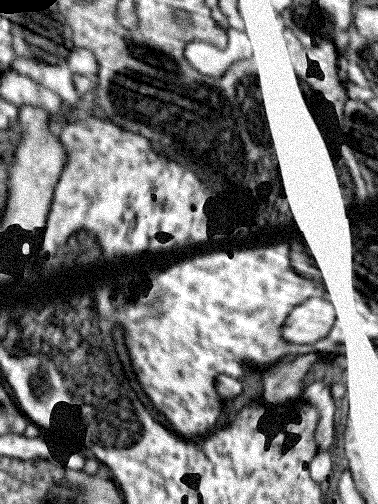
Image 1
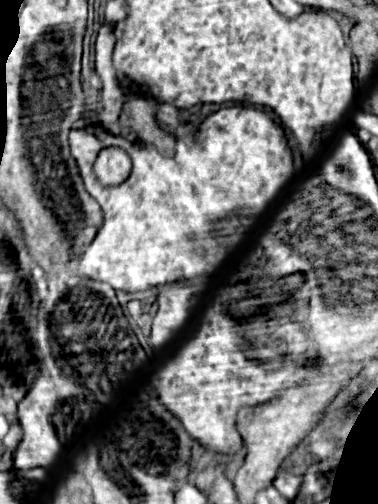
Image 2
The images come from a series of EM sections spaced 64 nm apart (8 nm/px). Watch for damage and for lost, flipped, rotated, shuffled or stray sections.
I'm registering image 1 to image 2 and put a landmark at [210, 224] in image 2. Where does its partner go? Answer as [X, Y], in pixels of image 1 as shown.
[176, 302]

